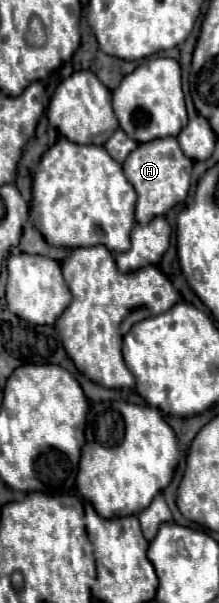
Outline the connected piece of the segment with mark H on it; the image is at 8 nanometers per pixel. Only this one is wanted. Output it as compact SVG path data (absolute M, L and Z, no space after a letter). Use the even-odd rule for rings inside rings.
M161 137L149 143L141 143L123 163L125 177L137 191L137 207L135 207L135 221L139 225L149 223L153 217L165 215L171 207L185 201L191 185L191 169L193 161L181 151L175 137Z

